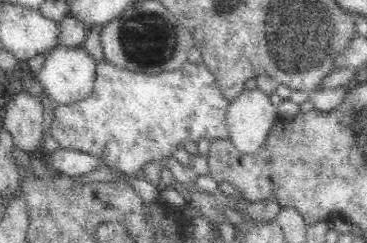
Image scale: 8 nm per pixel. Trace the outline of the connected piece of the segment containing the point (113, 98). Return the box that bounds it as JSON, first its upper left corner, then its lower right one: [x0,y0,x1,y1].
[51,58,229,175]

